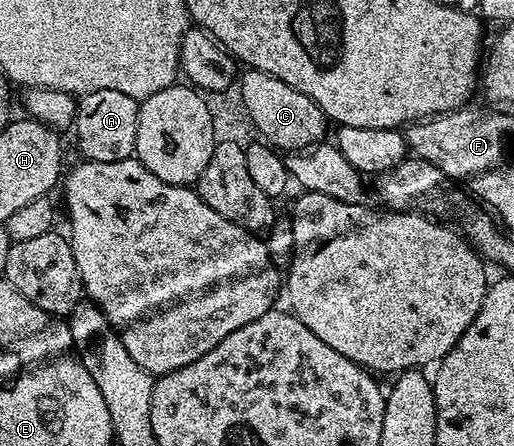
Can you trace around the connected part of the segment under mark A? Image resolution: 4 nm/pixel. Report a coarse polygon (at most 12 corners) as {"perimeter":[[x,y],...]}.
{"perimeter":[[94,90],[76,102],[84,160],[133,159],[140,101]]}

